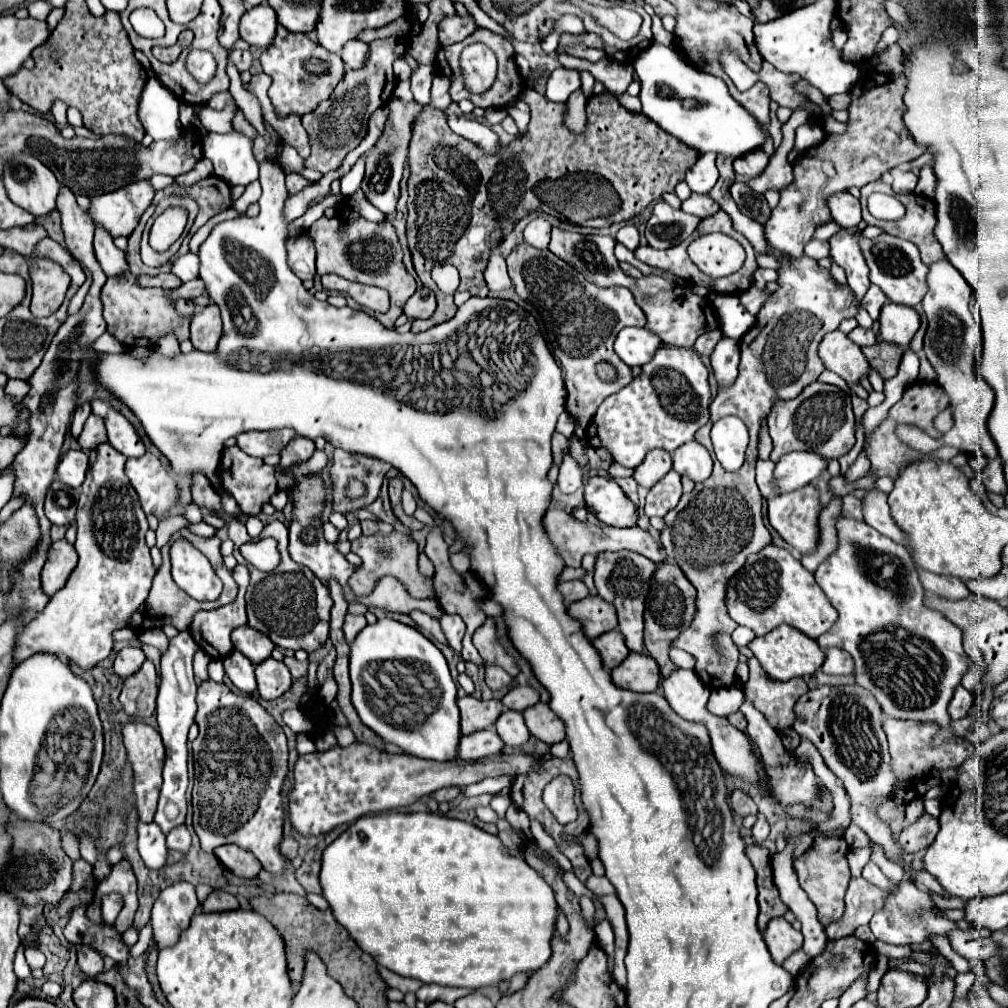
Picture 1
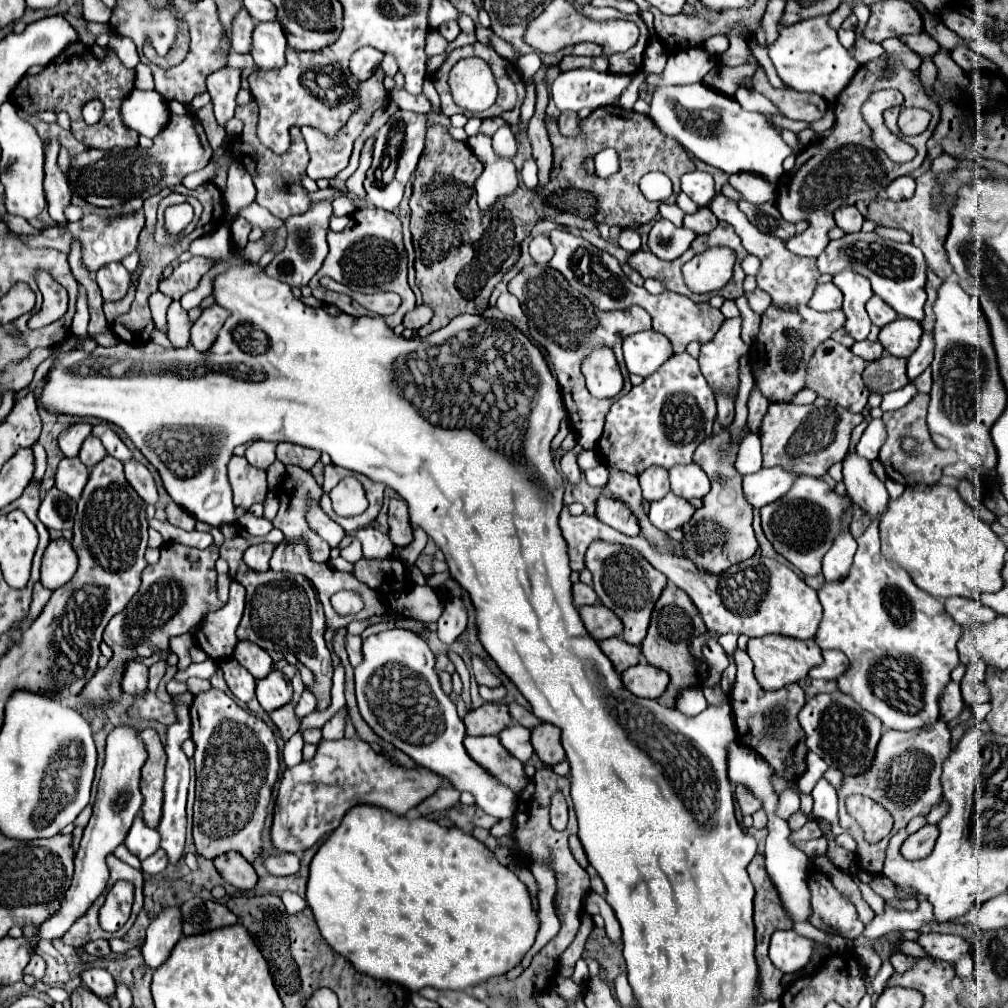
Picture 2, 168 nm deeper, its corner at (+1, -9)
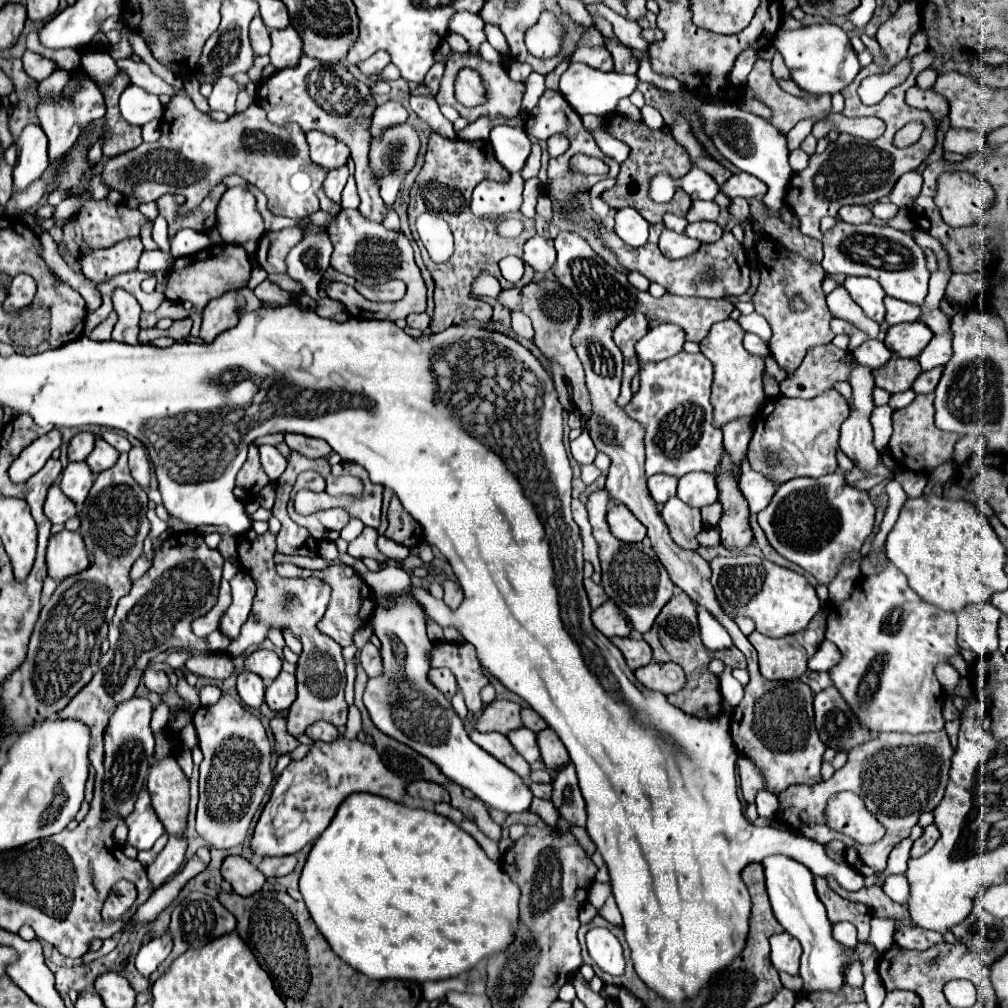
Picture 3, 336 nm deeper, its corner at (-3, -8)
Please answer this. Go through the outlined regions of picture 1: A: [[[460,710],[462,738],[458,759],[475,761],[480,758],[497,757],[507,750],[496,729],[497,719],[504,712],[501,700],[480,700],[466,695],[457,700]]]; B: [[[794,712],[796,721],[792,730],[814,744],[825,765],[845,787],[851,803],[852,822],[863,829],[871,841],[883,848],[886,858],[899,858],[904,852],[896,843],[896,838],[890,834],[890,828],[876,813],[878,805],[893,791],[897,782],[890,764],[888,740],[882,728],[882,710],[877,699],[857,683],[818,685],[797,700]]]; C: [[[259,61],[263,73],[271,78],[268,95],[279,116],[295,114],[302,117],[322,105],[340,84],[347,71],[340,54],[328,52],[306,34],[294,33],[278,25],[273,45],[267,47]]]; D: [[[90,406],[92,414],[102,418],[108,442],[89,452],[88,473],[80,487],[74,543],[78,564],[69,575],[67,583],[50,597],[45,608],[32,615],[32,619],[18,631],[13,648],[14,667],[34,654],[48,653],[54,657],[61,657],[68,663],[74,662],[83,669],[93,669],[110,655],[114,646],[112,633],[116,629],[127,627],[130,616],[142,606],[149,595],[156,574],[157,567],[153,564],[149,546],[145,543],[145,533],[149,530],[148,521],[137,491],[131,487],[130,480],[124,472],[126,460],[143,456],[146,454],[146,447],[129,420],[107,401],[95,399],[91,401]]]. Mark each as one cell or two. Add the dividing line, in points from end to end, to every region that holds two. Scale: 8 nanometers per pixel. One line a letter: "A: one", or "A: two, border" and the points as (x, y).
A: two, border (493, 728), (480, 729), (462, 735)
B: one
C: one
D: two, border (108, 440), (110, 445), (128, 457)

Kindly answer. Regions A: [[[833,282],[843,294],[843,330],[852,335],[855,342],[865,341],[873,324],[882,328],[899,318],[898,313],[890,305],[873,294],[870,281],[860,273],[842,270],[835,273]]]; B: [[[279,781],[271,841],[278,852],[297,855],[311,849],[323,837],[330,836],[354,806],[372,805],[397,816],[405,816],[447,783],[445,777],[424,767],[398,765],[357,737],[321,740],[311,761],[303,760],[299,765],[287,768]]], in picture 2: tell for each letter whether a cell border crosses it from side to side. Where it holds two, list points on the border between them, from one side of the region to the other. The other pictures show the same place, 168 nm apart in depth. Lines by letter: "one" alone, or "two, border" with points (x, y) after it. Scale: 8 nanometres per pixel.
A: two, border (873, 294), (864, 306), (867, 315), (873, 323)
B: one

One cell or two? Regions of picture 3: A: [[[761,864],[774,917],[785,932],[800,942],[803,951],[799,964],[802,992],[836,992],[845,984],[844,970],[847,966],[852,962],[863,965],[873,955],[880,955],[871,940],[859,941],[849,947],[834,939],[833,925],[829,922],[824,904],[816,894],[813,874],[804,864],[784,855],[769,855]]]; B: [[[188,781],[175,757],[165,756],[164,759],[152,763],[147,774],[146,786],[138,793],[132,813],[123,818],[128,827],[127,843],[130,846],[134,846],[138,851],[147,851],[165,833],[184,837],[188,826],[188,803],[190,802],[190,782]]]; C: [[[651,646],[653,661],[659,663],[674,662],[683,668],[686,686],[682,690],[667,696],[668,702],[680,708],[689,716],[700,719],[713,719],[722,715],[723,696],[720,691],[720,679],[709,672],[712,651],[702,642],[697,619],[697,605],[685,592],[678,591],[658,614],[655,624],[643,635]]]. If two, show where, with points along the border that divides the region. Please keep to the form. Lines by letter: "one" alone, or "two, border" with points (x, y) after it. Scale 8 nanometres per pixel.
A: one
B: two, border (146, 786), (150, 796), (151, 808), (165, 832)
C: one

